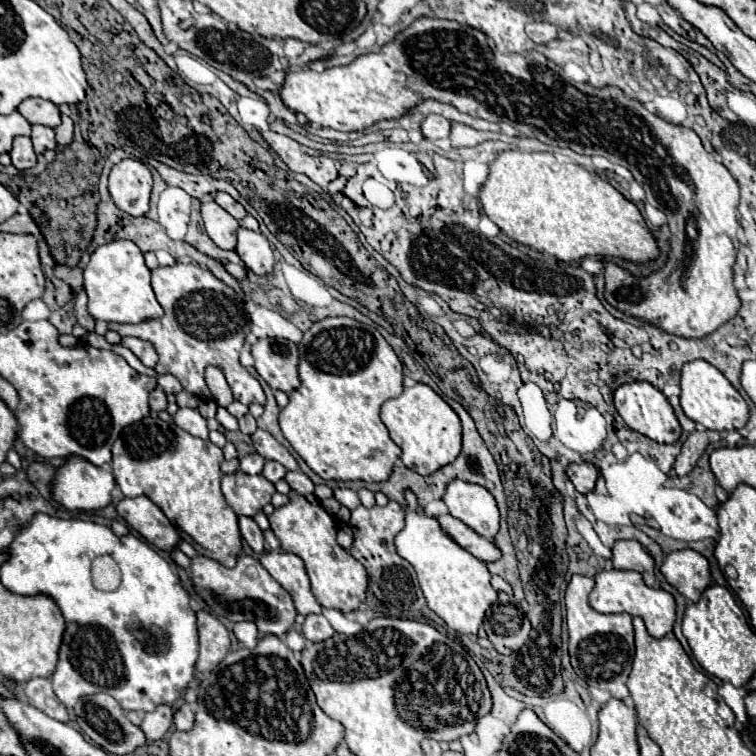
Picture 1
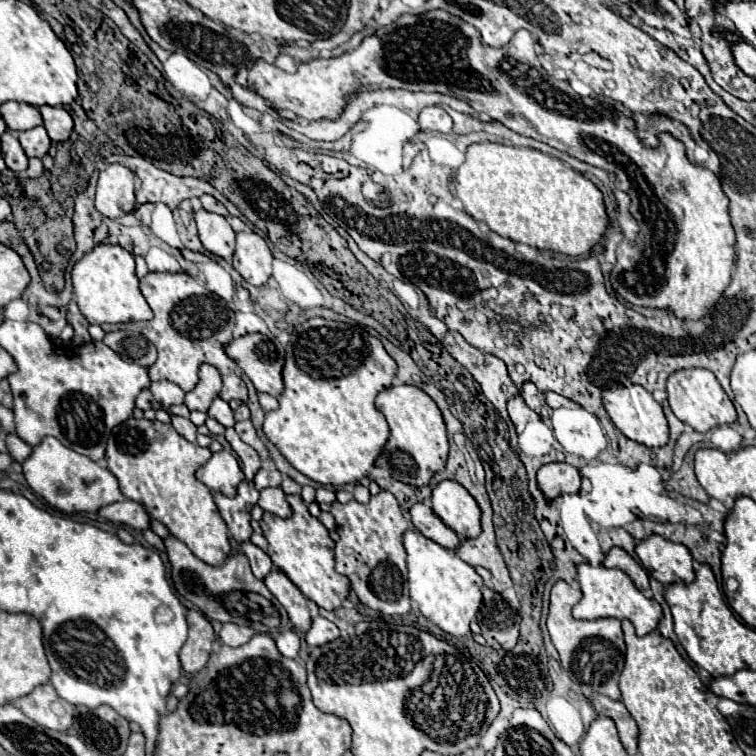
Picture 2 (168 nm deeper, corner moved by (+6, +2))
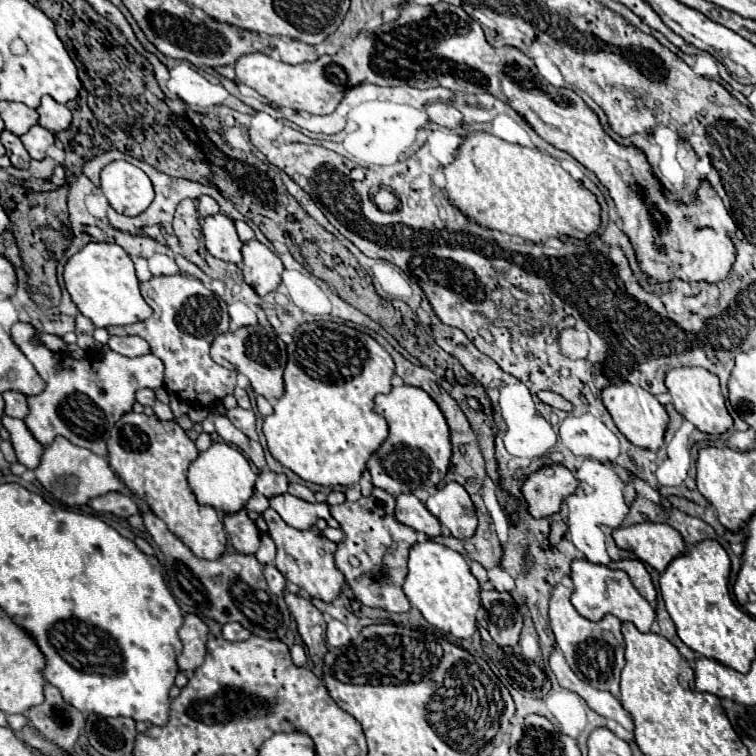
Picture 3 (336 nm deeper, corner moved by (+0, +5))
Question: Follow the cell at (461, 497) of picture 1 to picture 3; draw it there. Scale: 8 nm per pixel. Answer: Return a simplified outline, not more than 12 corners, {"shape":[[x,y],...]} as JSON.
{"shape":[[457,482],[439,488],[427,510],[453,538],[477,530],[475,506]]}

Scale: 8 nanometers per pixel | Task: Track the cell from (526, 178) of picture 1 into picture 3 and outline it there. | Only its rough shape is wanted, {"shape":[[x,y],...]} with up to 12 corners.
{"shape":[[469,132],[445,192],[477,224],[547,242],[597,198],[537,148]]}

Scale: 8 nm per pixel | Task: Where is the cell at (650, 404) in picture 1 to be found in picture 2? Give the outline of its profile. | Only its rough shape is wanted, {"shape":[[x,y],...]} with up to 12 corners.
{"shape":[[641,385],[603,391],[617,429],[651,449],[667,443],[663,407]]}

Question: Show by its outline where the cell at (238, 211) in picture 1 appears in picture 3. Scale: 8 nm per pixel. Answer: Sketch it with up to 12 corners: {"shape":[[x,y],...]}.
{"shape":[[201,196],[197,210],[203,218],[219,212],[219,204]]}

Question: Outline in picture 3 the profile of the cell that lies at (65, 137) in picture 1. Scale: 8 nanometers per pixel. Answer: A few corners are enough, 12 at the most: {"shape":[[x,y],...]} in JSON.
{"shape":[[51,96],[37,108],[39,126],[55,132],[67,130],[71,112]]}

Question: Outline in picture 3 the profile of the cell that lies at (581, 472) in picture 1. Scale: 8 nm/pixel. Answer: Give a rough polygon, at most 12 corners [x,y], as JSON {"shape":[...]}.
{"shape":[[549,464],[525,478],[521,494],[533,518],[559,512],[579,486]]}

